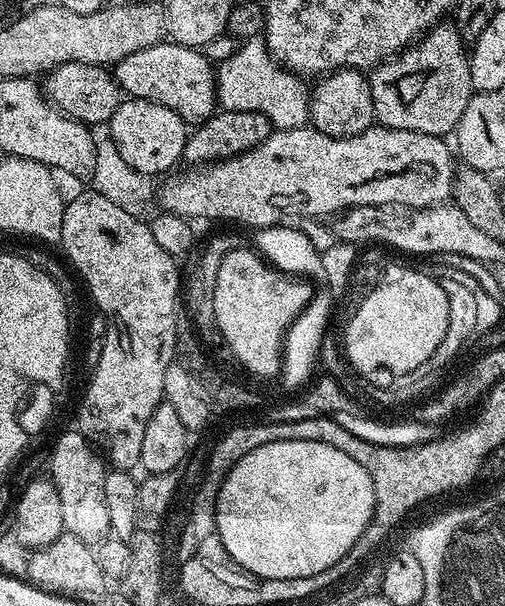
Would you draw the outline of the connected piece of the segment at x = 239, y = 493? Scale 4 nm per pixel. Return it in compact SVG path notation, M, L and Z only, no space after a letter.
M274 441L257 447L231 466L215 498L217 540L240 570L259 578L297 579L317 575L333 566L353 547L375 511L373 479L361 463L316 441Z

